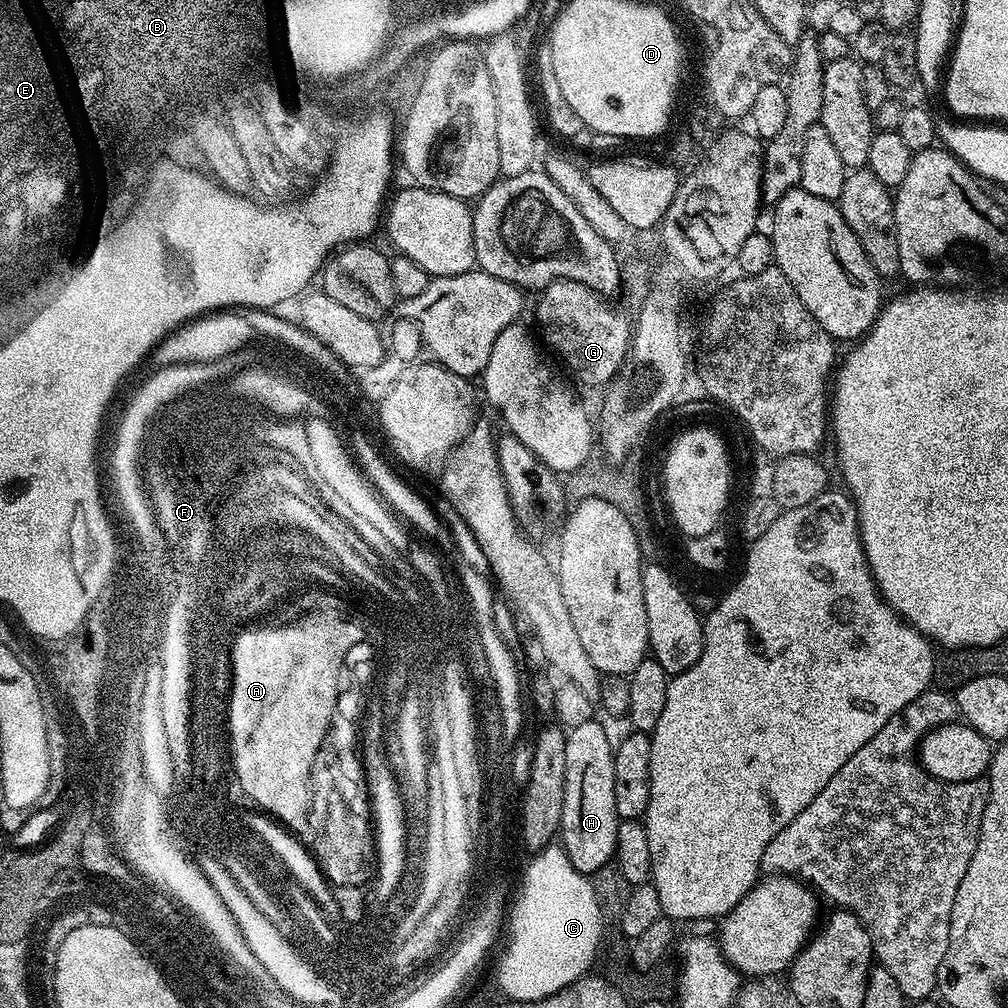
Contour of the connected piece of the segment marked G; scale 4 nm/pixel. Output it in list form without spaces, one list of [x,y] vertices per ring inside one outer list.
[[[556,280],[539,293],[540,305],[536,308],[536,316],[544,327],[544,336],[548,344],[564,359],[564,364],[584,384],[607,385],[620,371],[630,347],[633,325],[628,324],[624,316],[619,316],[601,293],[593,292],[585,284],[579,284],[573,280]]]

